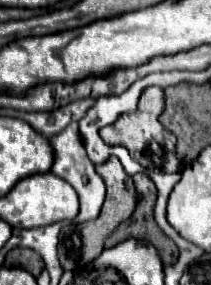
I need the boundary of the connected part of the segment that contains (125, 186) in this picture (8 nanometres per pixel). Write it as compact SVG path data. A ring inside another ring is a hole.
M116 156L108 158L104 164L98 164L96 166L96 172L102 176L108 192L106 192L106 202L102 206L102 212L96 220L90 220L90 222L84 222L84 224L78 224L76 226L76 238L80 238L80 266L86 266L90 264L102 250L104 250L104 240L118 228L118 224L122 224L124 220L128 220L134 212L134 206L136 206L136 190L134 190L134 184L132 184L132 178L124 172L120 160Z

